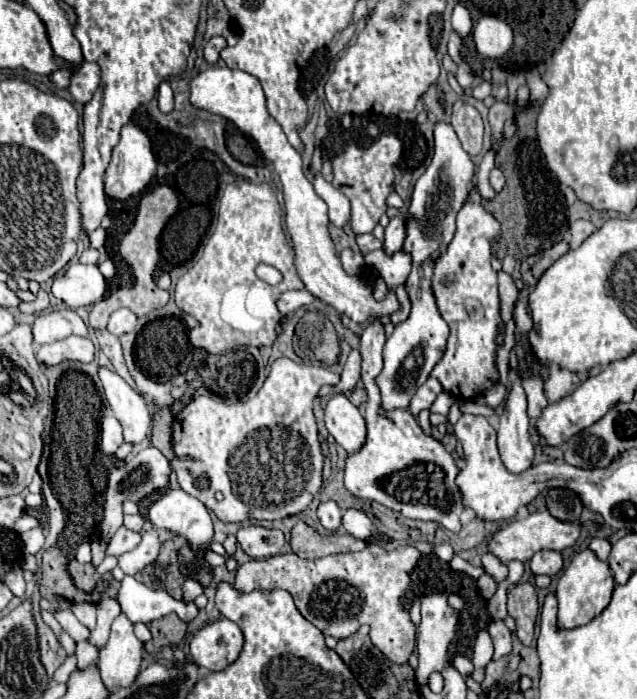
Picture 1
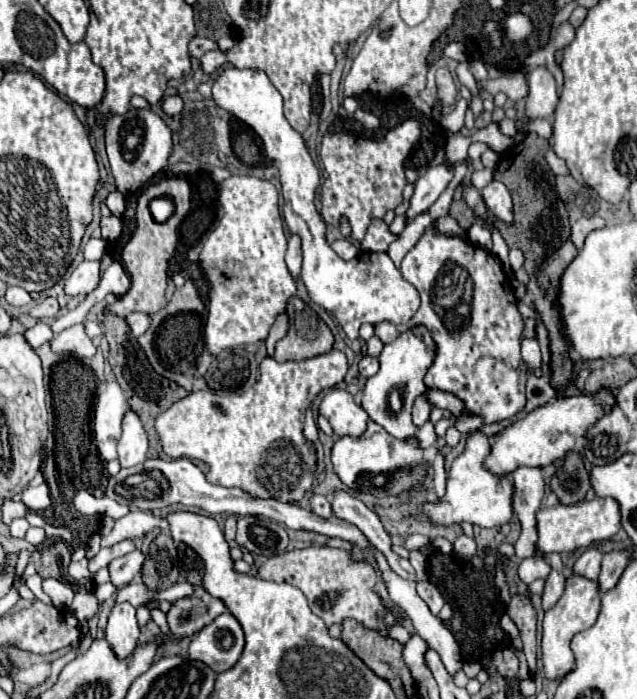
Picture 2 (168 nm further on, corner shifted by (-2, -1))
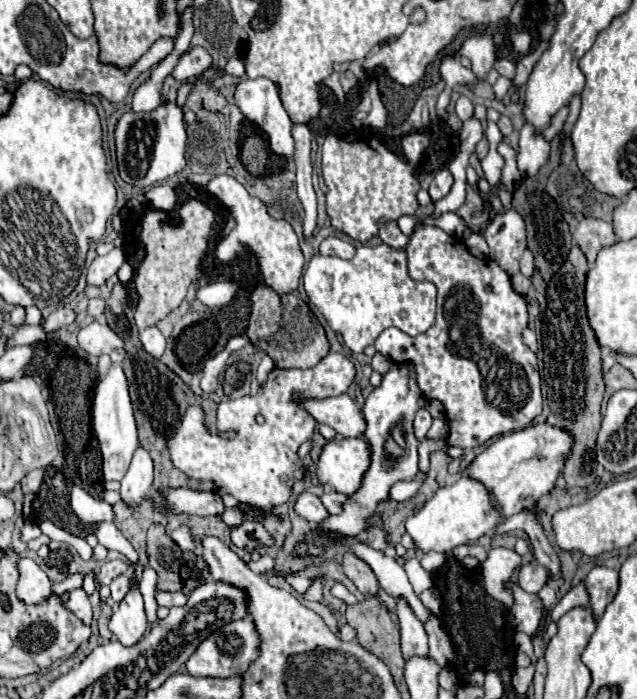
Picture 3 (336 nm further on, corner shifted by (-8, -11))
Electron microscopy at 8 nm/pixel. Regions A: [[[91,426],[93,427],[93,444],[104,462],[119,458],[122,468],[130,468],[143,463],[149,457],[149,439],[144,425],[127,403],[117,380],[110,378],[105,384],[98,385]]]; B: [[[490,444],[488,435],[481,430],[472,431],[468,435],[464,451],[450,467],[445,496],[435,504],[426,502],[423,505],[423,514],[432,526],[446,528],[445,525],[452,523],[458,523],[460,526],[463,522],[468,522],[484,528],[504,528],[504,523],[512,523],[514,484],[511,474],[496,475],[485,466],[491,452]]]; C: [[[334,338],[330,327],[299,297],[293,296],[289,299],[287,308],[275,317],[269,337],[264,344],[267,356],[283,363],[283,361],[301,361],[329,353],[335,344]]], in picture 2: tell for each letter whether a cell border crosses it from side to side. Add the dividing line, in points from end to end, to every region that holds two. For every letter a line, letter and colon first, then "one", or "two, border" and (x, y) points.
A: two, border (129, 407), (121, 419), (122, 432), (116, 446), (119, 457)
B: one
C: two, border (285, 309), (288, 317), (288, 327), (286, 334), (274, 345), (272, 355)

